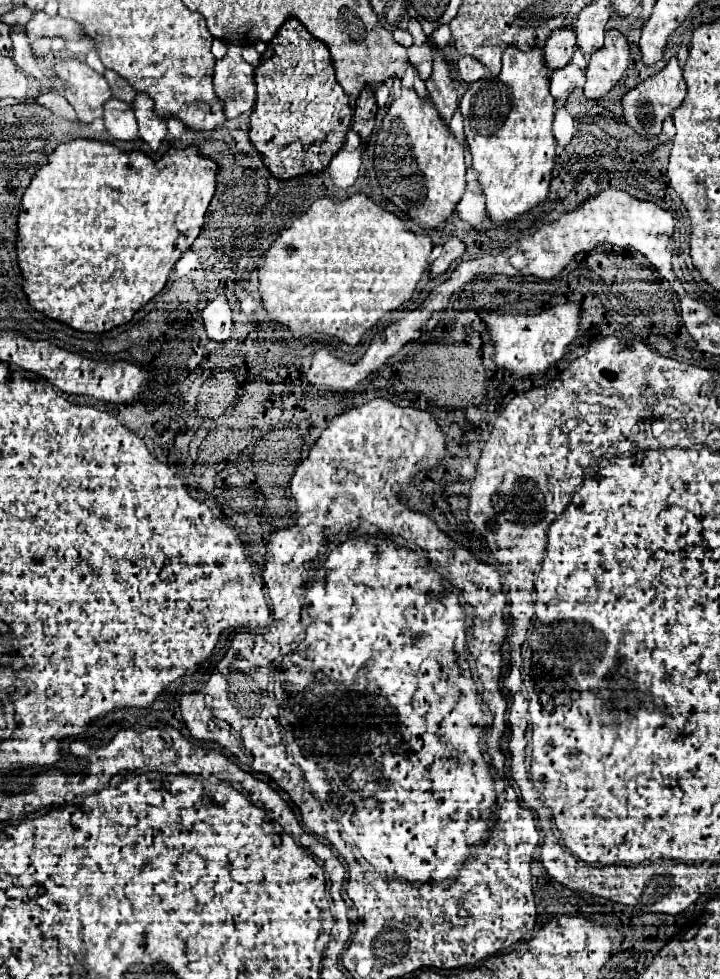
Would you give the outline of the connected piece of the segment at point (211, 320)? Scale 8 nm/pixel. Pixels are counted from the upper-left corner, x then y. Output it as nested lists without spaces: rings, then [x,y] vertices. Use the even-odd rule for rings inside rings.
[[[220,294],[218,300],[214,300],[212,304],[208,304],[200,316],[202,316],[208,340],[226,342],[230,338],[230,334],[232,334],[232,310],[230,310],[230,304],[226,302],[224,294]]]

